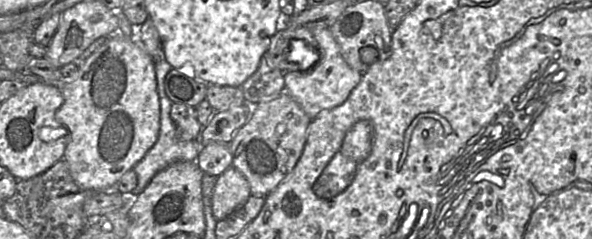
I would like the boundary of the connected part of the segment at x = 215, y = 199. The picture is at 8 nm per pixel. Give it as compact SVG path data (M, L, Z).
M231 166L217 177L212 194L212 212L217 221L225 219L243 206L251 196L249 182Z

